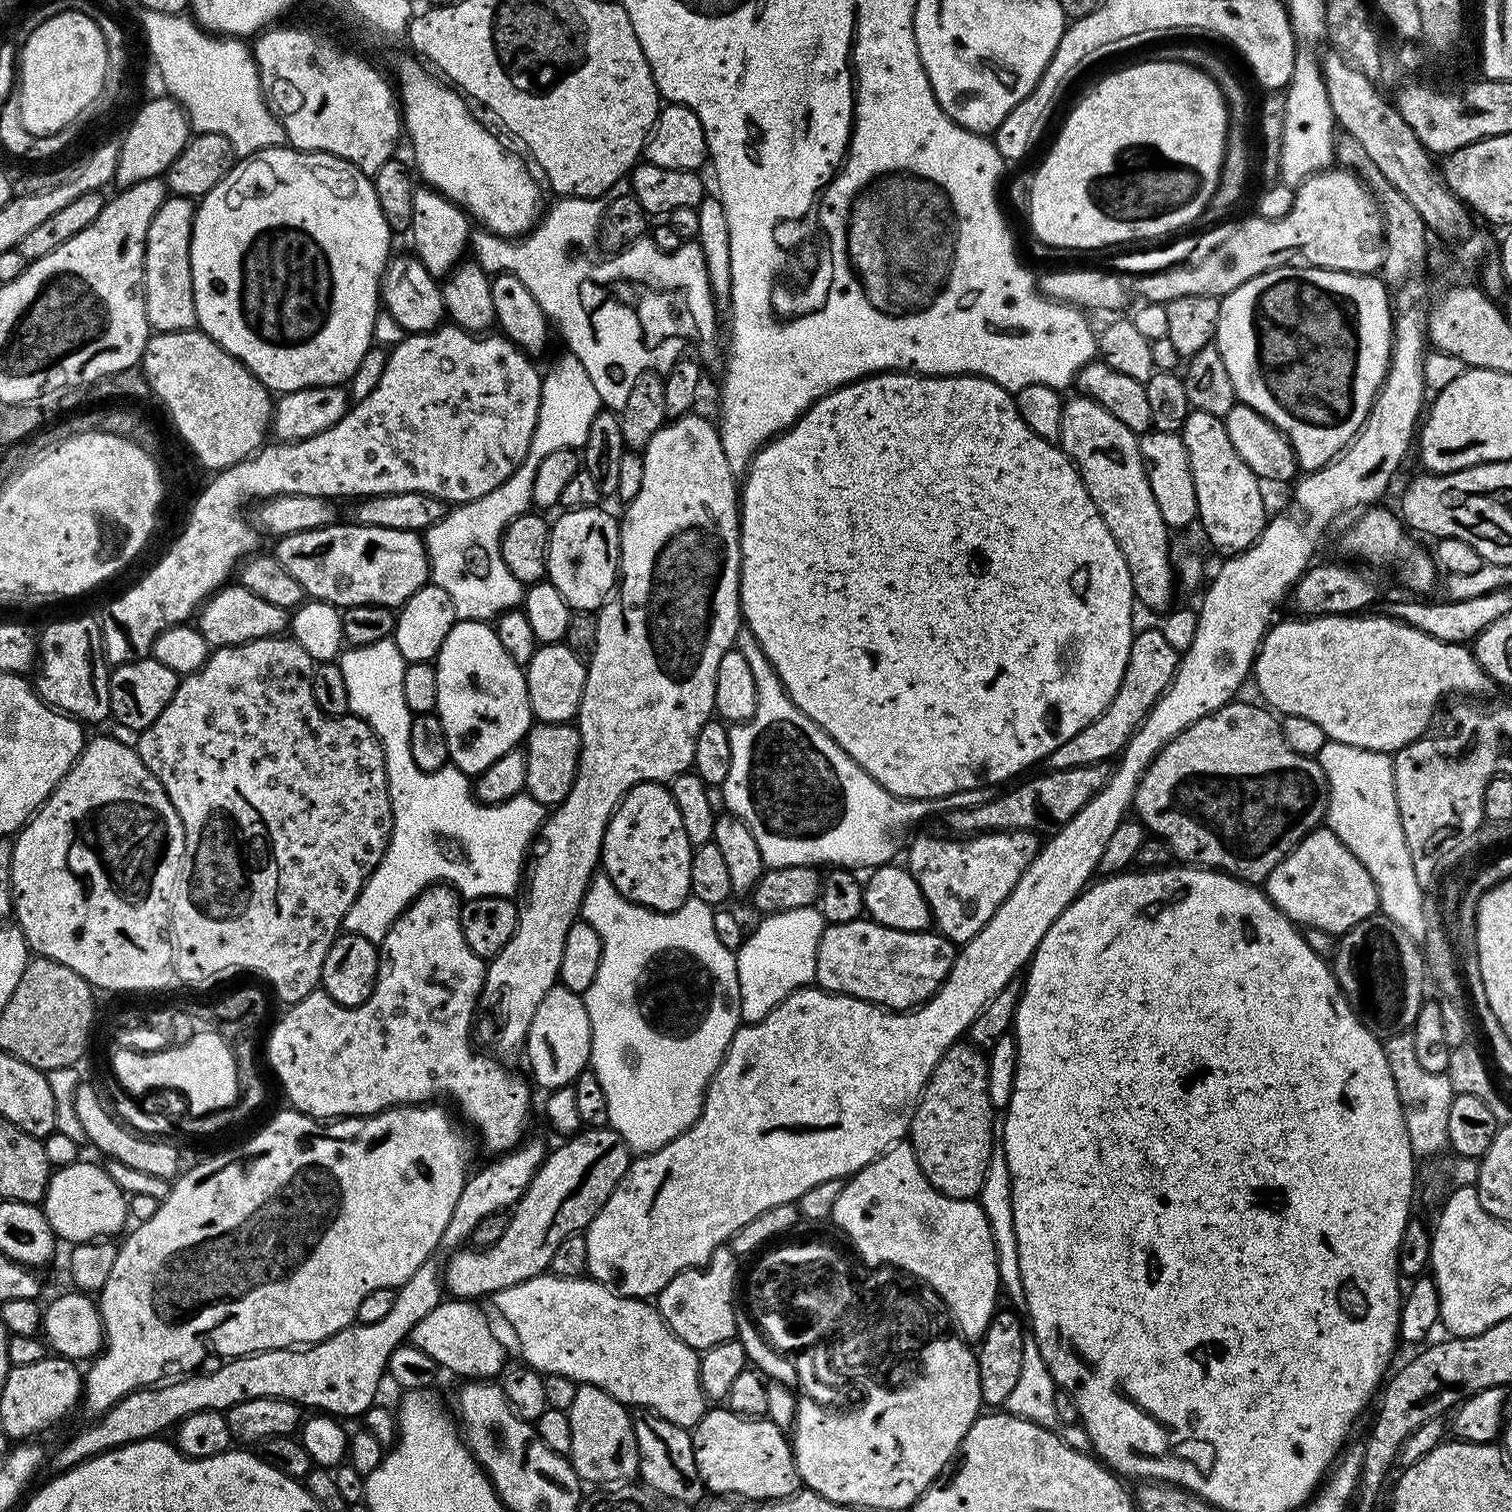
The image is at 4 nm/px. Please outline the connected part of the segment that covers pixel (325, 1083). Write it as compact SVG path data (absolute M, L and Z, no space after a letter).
M441 882L433 884L418 898L412 900L412 904L399 916L390 926L386 934L384 943L379 945L380 965L378 966L378 978L370 998L362 1002L357 1008L347 1008L334 998L330 998L322 990L317 990L302 998L287 1009L288 1013L277 1022L272 1028L272 1033L268 1036L268 1064L272 1067L274 1075L280 1079L280 1084L284 1087L284 1092L288 1095L288 1100L293 1109L297 1112L304 1112L307 1116L317 1118L343 1118L345 1116L372 1116L375 1112L384 1112L388 1108L399 1108L405 1104L426 1104L439 1101L439 1096L452 1096L454 1103L460 1107L460 1112L473 1124L480 1128L480 1140L484 1143L484 1148L488 1154L503 1154L511 1152L517 1148L525 1139L524 1131L528 1128L528 1115L532 1112L532 1092L529 1081L519 1076L516 1072L507 1072L499 1059L491 1055L483 1056L480 1052L472 1049L474 1044L474 1021L478 1016L478 1005L480 994L484 990L484 974L486 962L470 946L466 946L466 938L462 934L460 925L460 906L462 900L455 888Z

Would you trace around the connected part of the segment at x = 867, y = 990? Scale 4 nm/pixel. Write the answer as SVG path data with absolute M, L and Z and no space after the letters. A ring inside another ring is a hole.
M861 918L854 922L846 922L845 924L828 924L822 934L822 938L818 942L815 983L823 988L824 991L835 992L838 996L853 996L854 998L865 1000L871 1004L879 1004L882 1008L898 1012L906 1012L914 1008L919 1008L921 1004L927 1002L927 1000L939 990L942 986L942 982L948 977L950 970L954 966L957 951L957 945L932 930L925 930L922 932L903 932L902 930L894 930L893 928L882 926L871 918Z

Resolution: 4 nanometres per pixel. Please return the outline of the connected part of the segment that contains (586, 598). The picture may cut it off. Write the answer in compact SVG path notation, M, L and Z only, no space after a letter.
M603 507L574 508L561 511L560 517L550 524L548 534L548 570L547 579L566 598L568 607L576 612L595 613L609 599L608 591L615 589L618 584L620 571L620 525L617 517L603 512Z

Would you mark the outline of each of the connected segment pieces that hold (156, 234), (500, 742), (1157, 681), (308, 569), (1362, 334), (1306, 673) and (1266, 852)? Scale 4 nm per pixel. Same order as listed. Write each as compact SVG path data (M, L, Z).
M169 195L154 214L144 251L144 309L149 327L156 332L186 332L197 327L190 242L196 204L189 197Z
M483 620L456 623L434 663L438 674L435 713L446 730L449 761L465 777L475 778L494 766L502 754L513 751L534 723L525 669L502 650L495 627Z
M1155 627L1145 632L1137 631L1132 637L1130 654L1122 682L1106 710L1092 723L1087 724L1074 738L1062 742L1046 758L1047 767L1051 770L1070 770L1074 766L1103 764L1119 757L1128 740L1134 735L1140 723L1146 718L1150 709L1160 701L1164 691L1170 687L1176 677L1178 653L1172 649L1170 642Z
M344 523L295 532L275 541L276 560L301 583L305 597L322 600L337 610L367 604L396 610L429 583L428 547L421 533Z
M1275 268L1269 272L1250 278L1250 282L1242 282L1238 290L1220 300L1220 313L1214 343L1222 354L1222 362L1226 362L1226 374L1230 374L1230 382L1236 391L1239 403L1250 406L1262 414L1290 442L1296 455L1297 465L1305 473L1316 472L1335 460L1348 444L1360 433L1360 427L1372 409L1384 379L1388 366L1392 363L1392 342L1394 339L1394 308L1388 305L1388 292L1385 281L1376 274L1358 272L1335 272L1329 268Z
M1372 614L1309 616L1273 623L1264 633L1256 654L1254 680L1256 676L1259 699L1284 716L1318 722L1329 740L1395 754L1431 729L1428 727L1432 724L1432 715L1443 696L1451 692L1469 692L1472 695L1469 697L1484 698L1494 688L1494 682L1484 673L1471 647L1430 638L1430 634L1422 634L1422 630L1406 626L1387 614L1368 615Z
M1240 703L1227 704L1225 708L1218 709L1212 715L1203 716L1201 720L1191 724L1184 732L1178 733L1159 752L1140 780L1134 801L1134 816L1153 837L1168 843L1168 847L1171 848L1173 857L1177 861L1188 866L1199 866L1227 872L1228 875L1236 877L1237 880L1246 880L1250 884L1259 885L1261 882L1267 881L1270 870L1274 870L1274 866L1278 866L1278 862L1282 862L1282 858L1286 858L1286 854L1290 854L1293 846L1307 832L1312 832L1325 823L1328 810L1328 783L1324 777L1319 759L1303 756L1294 750L1290 750L1290 746L1286 746L1286 738L1282 738L1280 720L1267 707L1261 706L1259 703L1256 703L1257 705Z

